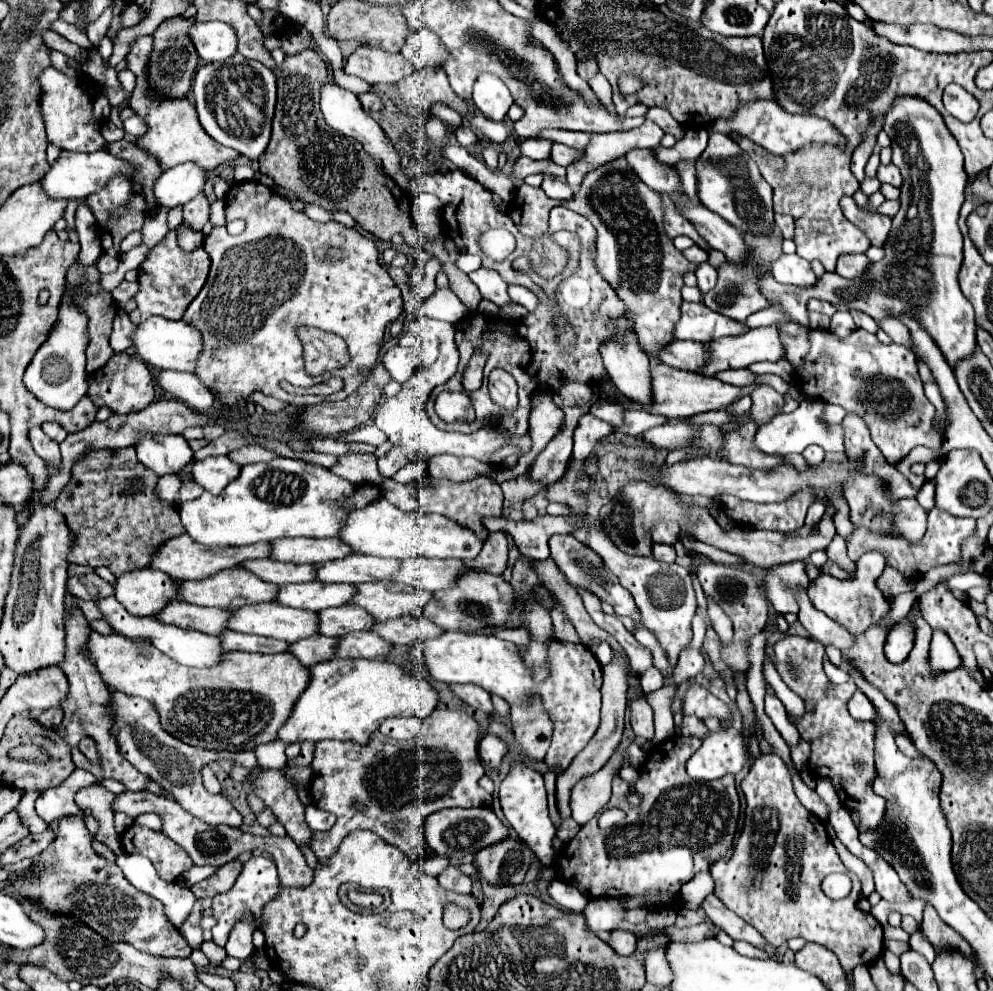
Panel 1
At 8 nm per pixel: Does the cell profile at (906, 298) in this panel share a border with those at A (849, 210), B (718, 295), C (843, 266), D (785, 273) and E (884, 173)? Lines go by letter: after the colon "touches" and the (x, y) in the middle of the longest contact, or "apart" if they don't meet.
A: touches (889, 232)
B: touches (762, 290)
C: touches (854, 277)
D: touches (793, 286)
E: touches (900, 173)

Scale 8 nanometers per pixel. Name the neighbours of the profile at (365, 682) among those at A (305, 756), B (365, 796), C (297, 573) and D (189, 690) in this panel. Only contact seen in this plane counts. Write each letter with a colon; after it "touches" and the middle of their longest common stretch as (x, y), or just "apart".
A: touches (309, 740)
B: touches (349, 739)
C: apart
D: touches (295, 703)

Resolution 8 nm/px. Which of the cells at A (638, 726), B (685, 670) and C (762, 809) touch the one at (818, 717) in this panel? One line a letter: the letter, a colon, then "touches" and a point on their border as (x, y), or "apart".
A: apart
B: apart
C: apart

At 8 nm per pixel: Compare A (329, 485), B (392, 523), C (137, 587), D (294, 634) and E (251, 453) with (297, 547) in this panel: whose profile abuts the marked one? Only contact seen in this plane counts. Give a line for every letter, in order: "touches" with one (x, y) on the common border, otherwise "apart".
A: touches (305, 537)
B: touches (346, 543)
C: apart
D: apart
E: apart

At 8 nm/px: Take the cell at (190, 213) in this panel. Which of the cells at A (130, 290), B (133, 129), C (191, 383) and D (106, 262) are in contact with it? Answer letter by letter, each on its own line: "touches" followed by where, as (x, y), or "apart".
A: apart
B: apart
C: apart
D: apart

